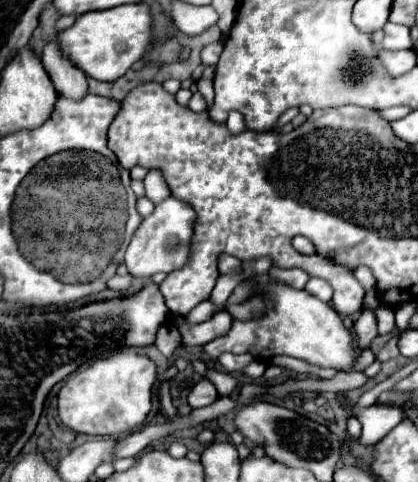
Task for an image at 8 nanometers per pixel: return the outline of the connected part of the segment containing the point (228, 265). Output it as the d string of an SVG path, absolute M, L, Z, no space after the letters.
M220 255L220 259L218 259L218 269L220 269L222 275L230 273L230 271L236 271L238 265L240 265L240 261L232 255Z

